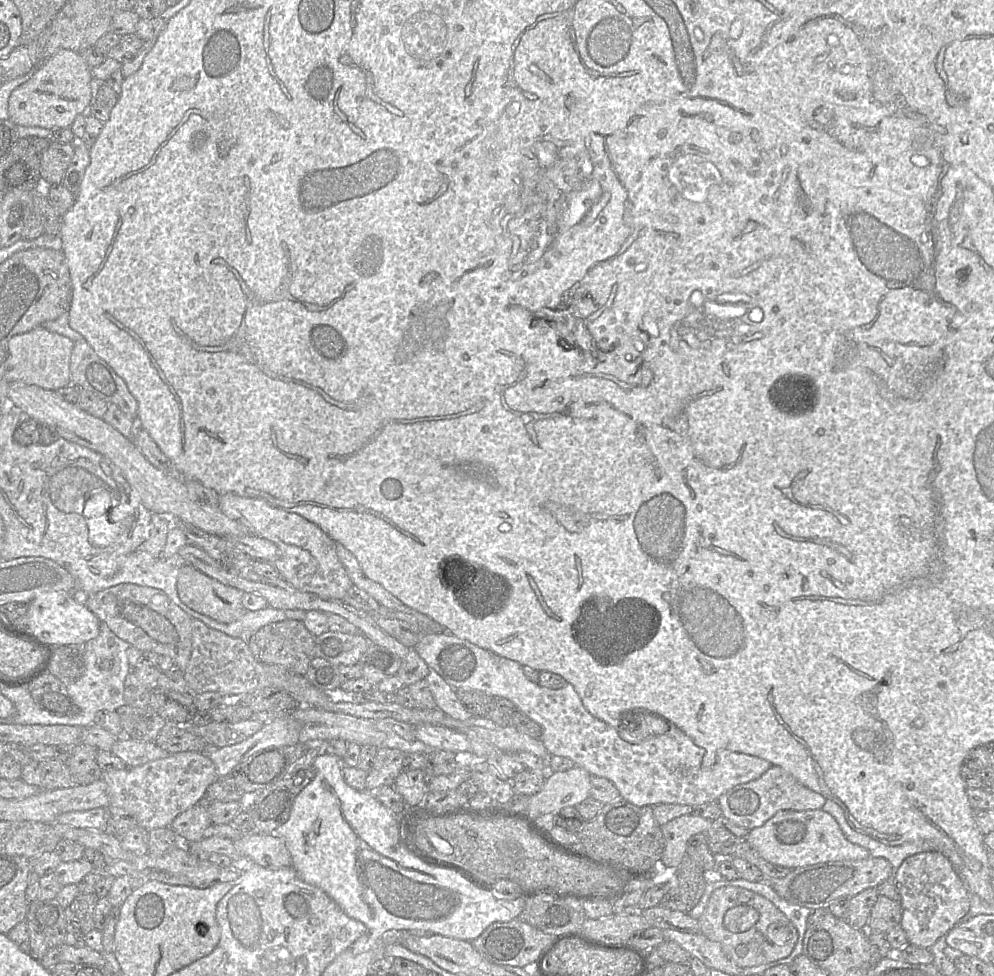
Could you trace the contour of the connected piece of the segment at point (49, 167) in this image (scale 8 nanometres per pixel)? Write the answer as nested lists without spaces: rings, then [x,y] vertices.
[[[51,142],[43,152],[41,177],[50,184],[60,184],[74,154],[74,144]]]

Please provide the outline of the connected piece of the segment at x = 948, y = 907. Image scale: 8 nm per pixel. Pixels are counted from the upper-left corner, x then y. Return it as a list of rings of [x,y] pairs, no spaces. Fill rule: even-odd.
[[[921,852],[906,858],[894,877],[902,908],[900,926],[910,945],[930,949],[970,910],[970,893],[950,860],[941,852]]]

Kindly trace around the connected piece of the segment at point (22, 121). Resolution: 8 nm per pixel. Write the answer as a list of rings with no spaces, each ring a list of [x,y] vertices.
[[[62,49],[42,61],[34,75],[15,89],[8,100],[9,120],[16,126],[49,130],[68,128],[80,114],[86,114],[93,97],[92,68],[81,53]]]

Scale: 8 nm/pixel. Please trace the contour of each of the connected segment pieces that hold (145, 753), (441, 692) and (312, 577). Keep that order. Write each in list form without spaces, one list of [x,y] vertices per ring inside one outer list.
[[[126,736],[117,739],[111,752],[121,758],[128,767],[140,766],[170,755],[154,741],[135,740]]]
[[[429,668],[426,681],[439,710],[458,720],[467,720],[472,716],[457,697],[455,689],[434,669]]]
[[[234,493],[221,494],[219,508],[228,518],[239,522],[249,534],[277,546],[278,557],[272,565],[279,572],[279,578],[296,589],[324,599],[342,601],[353,585],[337,555],[335,541],[300,515],[274,507],[261,498],[242,497]]]

